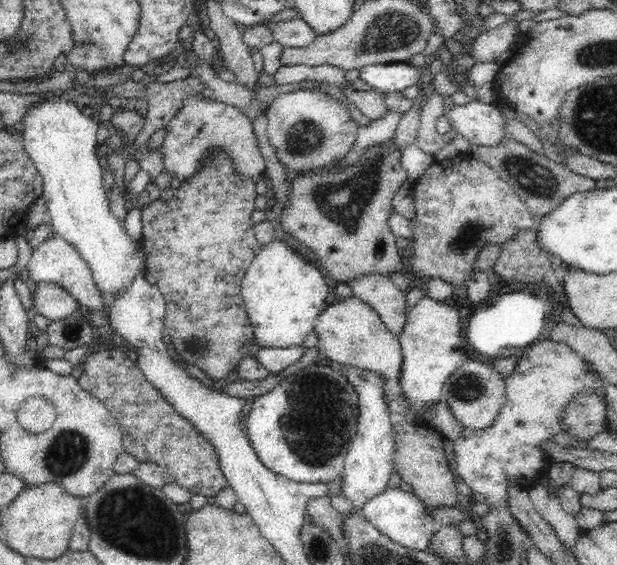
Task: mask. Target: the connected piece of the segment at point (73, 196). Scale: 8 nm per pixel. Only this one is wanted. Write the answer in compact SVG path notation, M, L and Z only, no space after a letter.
M58 93L49 98L41 100L37 104L31 104L27 112L23 114L24 129L21 132L25 150L39 174L43 179L42 197L48 212L48 223L56 236L66 240L79 254L89 268L97 290L103 299L117 297L126 292L130 283L137 277L140 268L144 266L144 260L137 257L137 247L132 244L127 231L121 227L121 222L112 214L109 208L108 193L103 189L101 172L103 168L101 159L96 154L96 134L98 123L92 121L91 117L83 115L72 99L58 96Z

